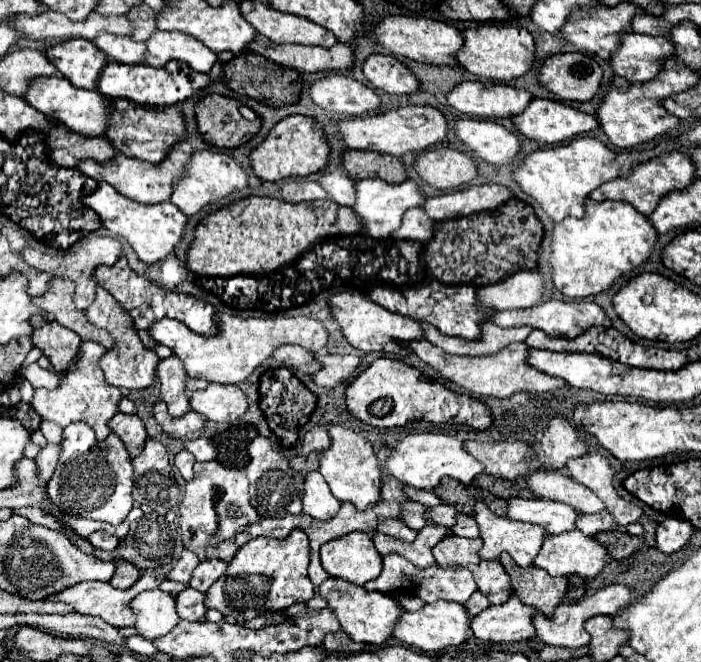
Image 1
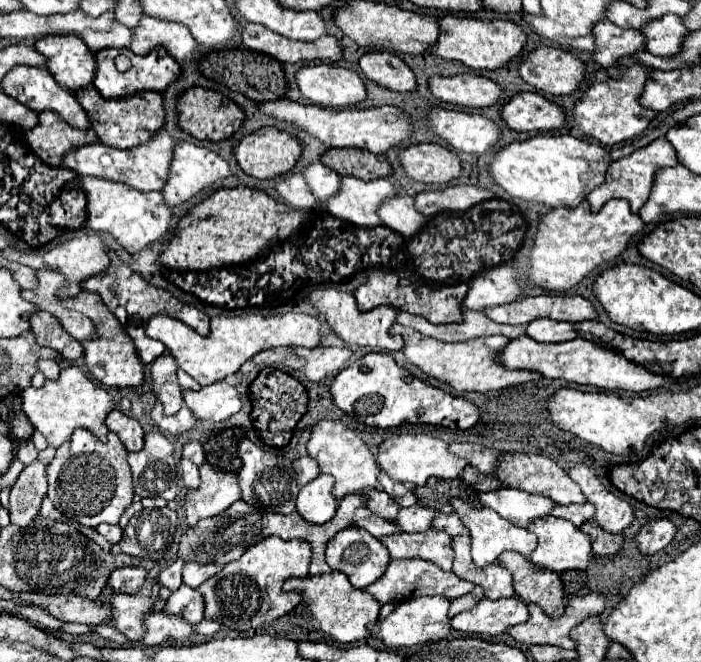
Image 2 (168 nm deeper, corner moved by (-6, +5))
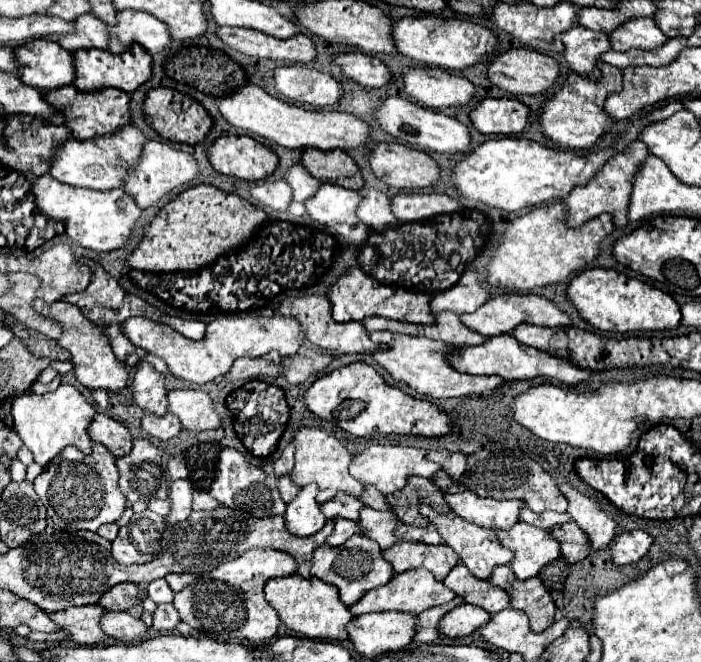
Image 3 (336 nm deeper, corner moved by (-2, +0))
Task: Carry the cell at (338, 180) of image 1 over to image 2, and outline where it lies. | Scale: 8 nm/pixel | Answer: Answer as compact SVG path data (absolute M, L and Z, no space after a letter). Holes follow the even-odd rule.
M313 163L305 169L305 179L311 187L311 191L315 193L315 197L325 203L327 197L335 197L335 193L339 193L339 185L341 185L341 175L335 173L333 169L329 169L323 163Z

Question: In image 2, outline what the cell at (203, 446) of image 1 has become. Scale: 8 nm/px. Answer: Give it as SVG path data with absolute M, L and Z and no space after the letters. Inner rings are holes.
M191 441L183 447L183 457L191 459L195 465L201 465L205 463L205 449L201 445L201 441Z

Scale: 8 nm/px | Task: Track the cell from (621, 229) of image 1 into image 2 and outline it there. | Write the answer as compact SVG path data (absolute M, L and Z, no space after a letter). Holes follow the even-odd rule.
M623 199L607 201L597 213L589 209L587 201L575 209L551 209L541 217L539 231L535 235L529 281L549 291L567 291L579 285L591 271L613 263L627 249L633 235L641 233L643 227L645 223L641 217L631 213L629 203Z

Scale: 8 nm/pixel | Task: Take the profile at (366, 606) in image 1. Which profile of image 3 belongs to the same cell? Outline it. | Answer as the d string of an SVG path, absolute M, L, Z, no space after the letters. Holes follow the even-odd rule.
M299 574L287 578L273 578L265 584L265 598L277 610L281 622L299 636L313 640L347 640L345 624L353 618L349 608L339 600L335 586L319 578L301 578Z

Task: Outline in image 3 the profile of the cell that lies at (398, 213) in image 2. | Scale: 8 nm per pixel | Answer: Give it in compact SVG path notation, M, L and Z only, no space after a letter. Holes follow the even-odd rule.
M359 188L359 210L355 212L357 218L367 224L373 230L383 230L387 226L397 224L393 212L391 212L391 200L387 194L383 194L381 190L375 188Z

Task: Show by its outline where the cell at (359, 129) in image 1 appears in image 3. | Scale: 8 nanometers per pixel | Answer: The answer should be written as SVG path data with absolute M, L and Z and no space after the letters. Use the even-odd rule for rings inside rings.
M253 84L241 86L239 90L231 92L229 96L215 98L215 106L219 108L221 116L231 126L241 128L249 134L259 134L285 148L309 148L311 146L311 148L319 148L319 150L341 148L346 151L361 148L367 142L369 126L363 120L359 120L351 114L343 114L343 112L303 110L297 106L289 106L287 102L269 96L265 90L261 90L259 86L253 86Z

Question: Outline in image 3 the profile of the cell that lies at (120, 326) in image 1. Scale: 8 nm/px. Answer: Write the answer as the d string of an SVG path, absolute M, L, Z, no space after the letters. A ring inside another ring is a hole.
M35 300L33 302L33 308L37 314L43 314L45 318L53 318L55 322L59 322L59 326L63 328L63 334L61 338L57 340L57 344L65 350L71 352L71 362L75 366L75 376L77 380L89 388L89 390L95 390L95 388L103 388L107 392L115 392L115 390L121 390L125 388L127 380L129 380L129 370L125 364L121 364L111 346L109 346L109 340L101 334L101 330L97 326L91 326L91 322L79 312L77 306L73 304L67 304L67 302L55 302L55 304L45 304L41 300Z

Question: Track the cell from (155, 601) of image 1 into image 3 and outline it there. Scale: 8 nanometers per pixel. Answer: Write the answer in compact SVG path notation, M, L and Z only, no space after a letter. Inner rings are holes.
M79 606L51 612L49 618L57 622L57 626L69 634L67 640L77 644L107 644L109 636L101 630L99 618L105 614L103 608L95 606Z

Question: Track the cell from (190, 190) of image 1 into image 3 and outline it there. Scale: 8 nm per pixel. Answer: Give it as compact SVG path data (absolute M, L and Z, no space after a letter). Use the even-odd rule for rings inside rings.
M147 140L143 150L141 150L141 156L139 156L137 164L133 168L129 168L129 172L125 176L123 190L129 192L135 198L139 208L147 208L147 206L155 204L163 194L177 188L179 184L191 182L197 174L199 174L199 166L197 166L197 160L191 154L179 152L165 142Z

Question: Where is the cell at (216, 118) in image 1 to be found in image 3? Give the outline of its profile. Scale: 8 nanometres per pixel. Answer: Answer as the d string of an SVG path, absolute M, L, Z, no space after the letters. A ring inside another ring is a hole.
M153 88L153 90L149 90L147 96L145 96L145 102L143 102L143 112L145 112L147 124L159 136L163 136L171 142L197 144L207 136L207 132L213 126L211 116L205 112L205 108L199 102L195 102L187 94L181 94L181 92L171 90L171 88Z

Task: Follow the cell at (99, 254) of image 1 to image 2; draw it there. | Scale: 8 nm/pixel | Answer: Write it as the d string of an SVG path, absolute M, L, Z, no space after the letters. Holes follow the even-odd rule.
M79 235L79 237L73 237L73 239L57 245L55 249L29 249L29 251L19 251L19 249L9 247L9 249L1 251L1 255L5 255L9 261L17 261L17 263L29 265L33 269L55 269L55 271L61 271L65 275L65 279L67 279L67 289L63 291L65 297L79 295L81 293L81 281L85 277L103 273L111 265L111 259L107 255L107 245L97 235Z

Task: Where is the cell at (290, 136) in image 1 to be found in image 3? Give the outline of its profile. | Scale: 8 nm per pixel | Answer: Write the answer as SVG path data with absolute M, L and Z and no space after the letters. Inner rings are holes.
M249 136L217 138L207 150L207 158L219 174L235 176L247 182L263 180L277 168L275 152Z

